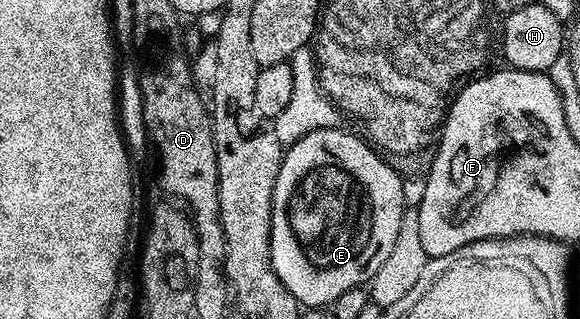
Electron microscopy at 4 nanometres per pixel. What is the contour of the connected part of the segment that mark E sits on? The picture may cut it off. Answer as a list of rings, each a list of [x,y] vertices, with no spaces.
[[[342,127],[319,129],[309,131],[303,138],[297,139],[291,145],[286,146],[281,171],[277,171],[277,183],[271,200],[271,258],[273,259],[273,271],[277,271],[277,279],[285,283],[285,287],[301,303],[307,303],[311,297],[310,289],[344,289],[366,286],[371,276],[385,263],[389,251],[393,251],[393,243],[397,243],[397,231],[401,231],[401,219],[405,212],[402,187],[404,178],[400,177],[398,168],[394,164],[382,161],[384,158],[362,136],[354,137],[346,133]]]

